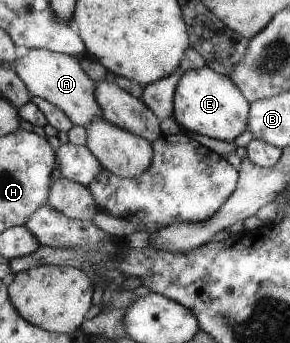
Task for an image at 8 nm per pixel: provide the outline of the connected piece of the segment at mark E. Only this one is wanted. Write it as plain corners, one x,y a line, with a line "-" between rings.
208,65
198,70
185,71
175,94
174,119
181,131
190,131
210,138
236,140
249,130
251,102
241,88
229,77

